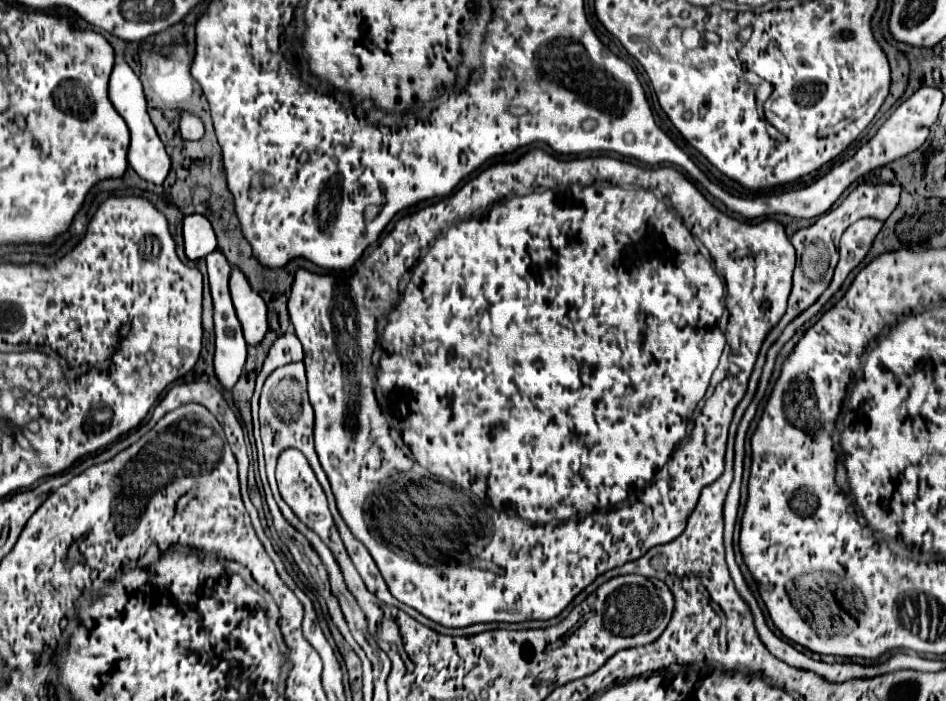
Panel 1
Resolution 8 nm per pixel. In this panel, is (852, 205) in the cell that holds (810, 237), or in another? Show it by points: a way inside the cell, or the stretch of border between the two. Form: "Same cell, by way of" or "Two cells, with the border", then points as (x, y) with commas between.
Same cell, by way of (819, 227)

